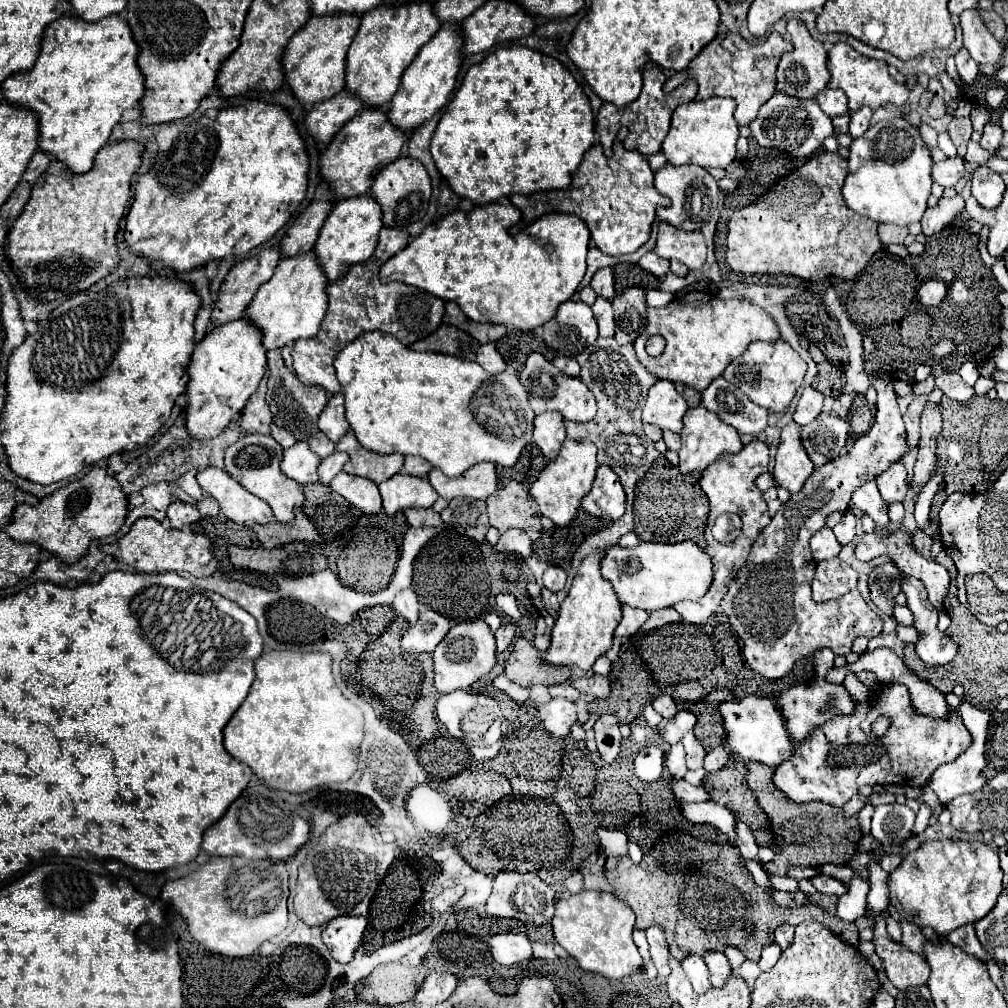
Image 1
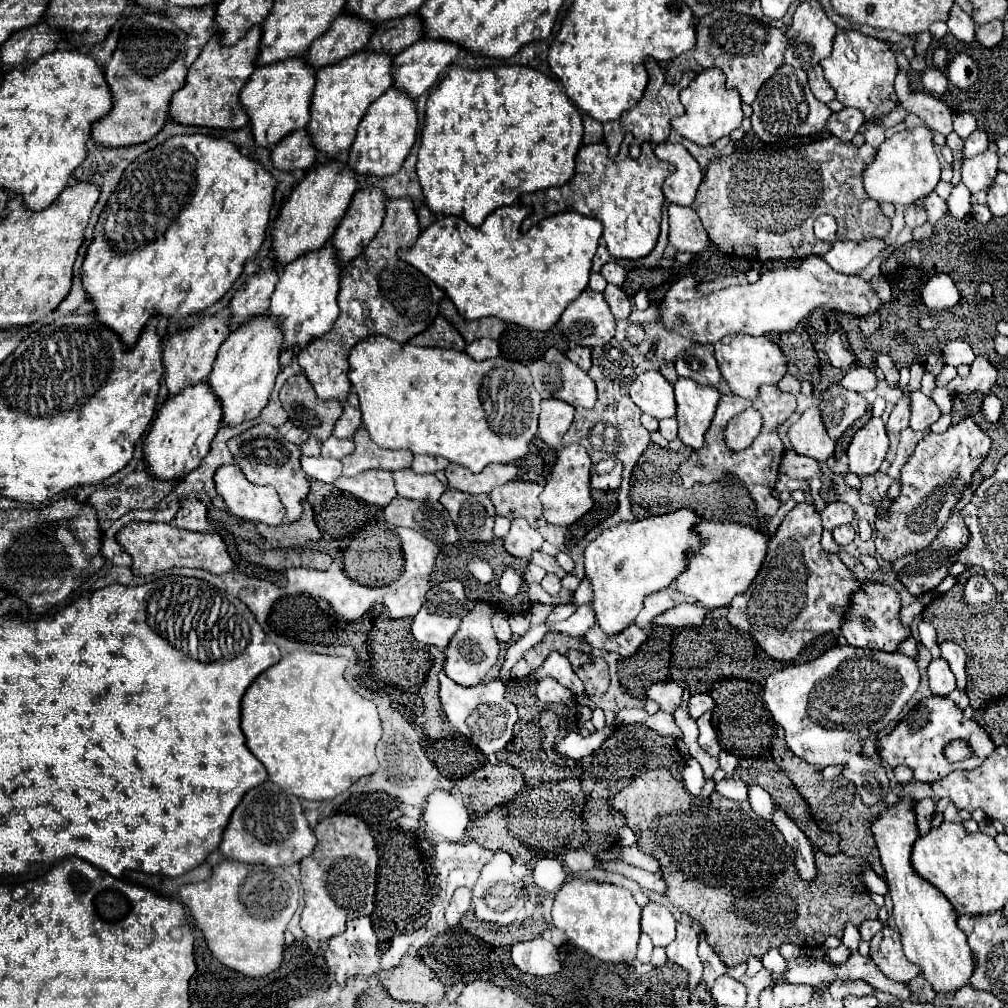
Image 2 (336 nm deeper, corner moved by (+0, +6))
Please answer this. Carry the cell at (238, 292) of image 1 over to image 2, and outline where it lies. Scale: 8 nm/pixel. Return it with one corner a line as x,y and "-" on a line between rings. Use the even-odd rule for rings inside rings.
219,314
203,316
189,330
179,330
179,332
169,334
165,338
165,342
163,342
163,366
165,366
165,382
167,382
171,396
177,394
179,390
183,390
185,386
199,382
199,380
209,376
219,346
231,334
229,324
231,324
229,316
219,316

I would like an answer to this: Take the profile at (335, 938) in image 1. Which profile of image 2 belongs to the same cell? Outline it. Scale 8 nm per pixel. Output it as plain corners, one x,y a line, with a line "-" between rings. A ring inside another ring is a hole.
367,916
347,922
347,930
329,940
325,962
339,984
349,976
377,976
377,936

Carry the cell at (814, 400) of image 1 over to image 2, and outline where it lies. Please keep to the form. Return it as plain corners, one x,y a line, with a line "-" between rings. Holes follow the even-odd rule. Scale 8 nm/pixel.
785,374
781,380
779,380
779,384
777,384
783,392
789,392
789,394
793,394
793,396
797,396
799,392
801,392
801,382
795,378
795,376
791,376
791,374

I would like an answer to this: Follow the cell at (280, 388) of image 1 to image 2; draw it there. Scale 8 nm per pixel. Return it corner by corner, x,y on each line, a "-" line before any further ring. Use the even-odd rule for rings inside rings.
305,374
291,376
283,384
279,400
289,414
289,420
317,440
327,440
331,436
335,420
343,410
339,400
321,400

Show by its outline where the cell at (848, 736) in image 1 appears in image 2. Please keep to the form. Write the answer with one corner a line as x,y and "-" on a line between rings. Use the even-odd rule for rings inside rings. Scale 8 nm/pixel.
931,696
931,698
921,700
903,720
899,720
899,724
891,730
891,734
877,740
877,754
881,756
881,760
885,764
889,764
889,766
905,764
915,772
915,780
929,782
929,784
957,768
961,768
961,770
977,768
993,750
995,750
995,746
989,740
989,734
977,722
967,720
963,716
963,710
953,700
941,698
941,696
-
955,738
969,742
969,746
973,750
971,760
951,764
943,758
943,746

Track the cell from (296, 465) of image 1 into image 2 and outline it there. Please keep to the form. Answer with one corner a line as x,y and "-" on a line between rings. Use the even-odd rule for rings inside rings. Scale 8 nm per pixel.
301,456
301,466
309,478
315,478
315,480
321,480
327,484
335,482
341,476
341,462
333,460
333,458

